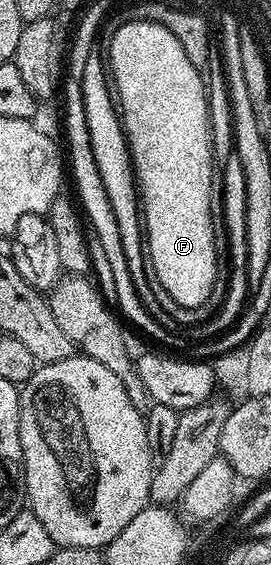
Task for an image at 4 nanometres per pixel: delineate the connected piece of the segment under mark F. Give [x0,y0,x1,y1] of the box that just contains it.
[107,19,216,311]

